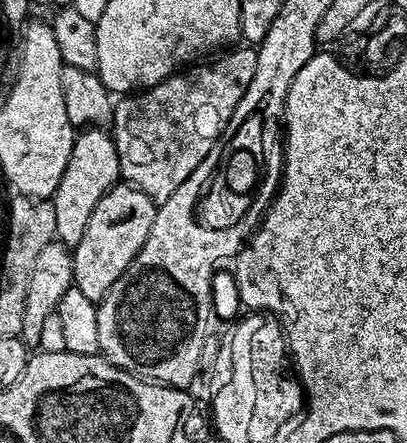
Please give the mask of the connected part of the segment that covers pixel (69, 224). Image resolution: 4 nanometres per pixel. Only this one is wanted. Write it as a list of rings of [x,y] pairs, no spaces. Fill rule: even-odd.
[[[88,127],[77,132],[76,142],[70,151],[70,163],[66,163],[66,171],[62,171],[51,198],[56,224],[55,240],[69,247],[82,243],[82,234],[86,231],[86,223],[90,223],[94,207],[98,207],[98,199],[102,199],[102,195],[106,195],[106,191],[113,189],[120,180],[118,151],[111,132],[100,127]]]

